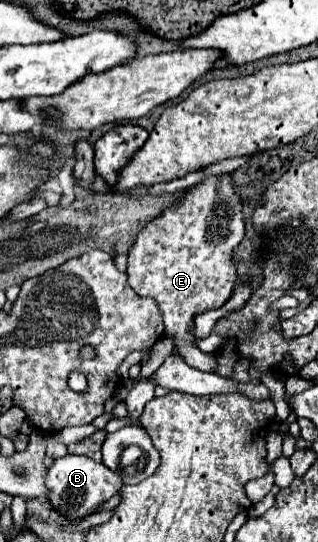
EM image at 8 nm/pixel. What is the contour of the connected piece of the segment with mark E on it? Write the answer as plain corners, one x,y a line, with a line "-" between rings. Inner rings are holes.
218,175
204,179
202,183
194,185
184,201
164,211
152,225
148,225
136,237
134,247
128,253
128,285
142,297
152,297
158,303
164,321
164,335
174,337
176,351
188,361
188,365
200,371
212,371
216,363
210,359
208,353
202,353
194,345
194,317
206,313
210,309
220,309
232,295
232,285
236,281
236,267
232,265
232,249
244,237
244,217
240,197
232,189
228,175

